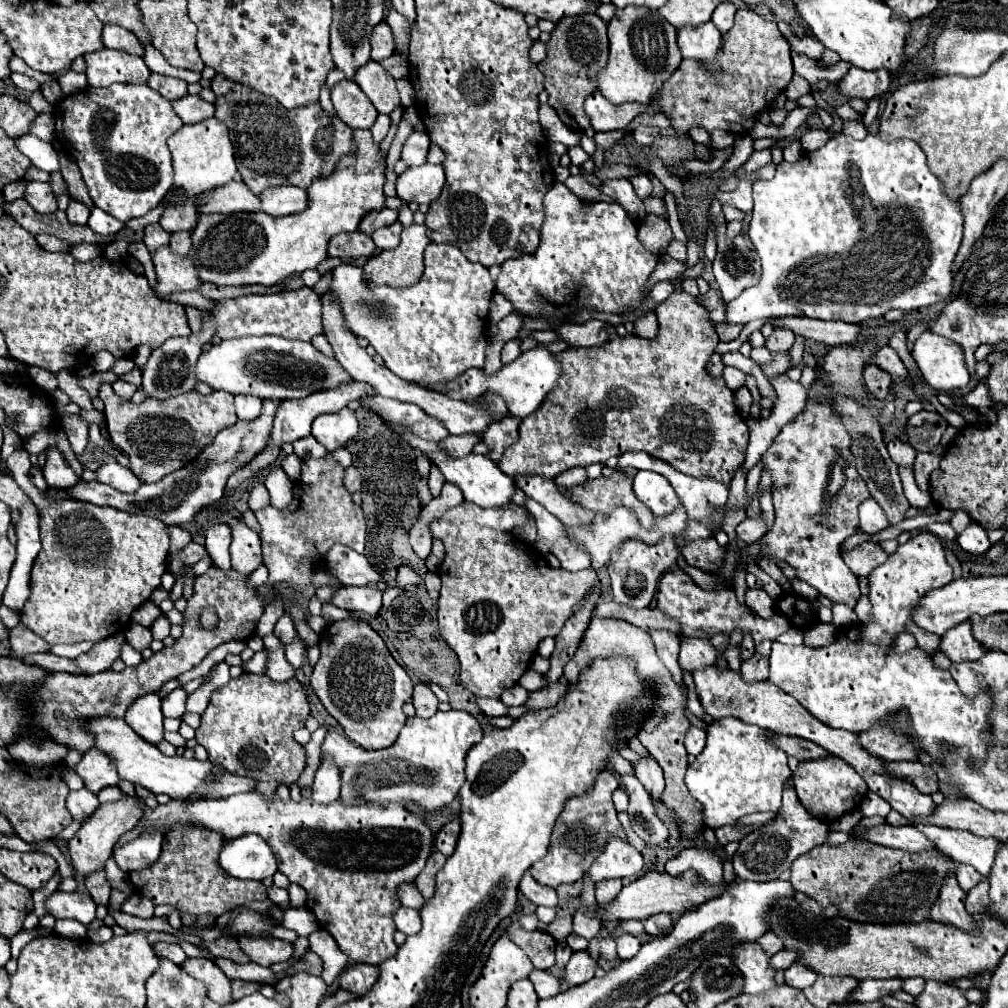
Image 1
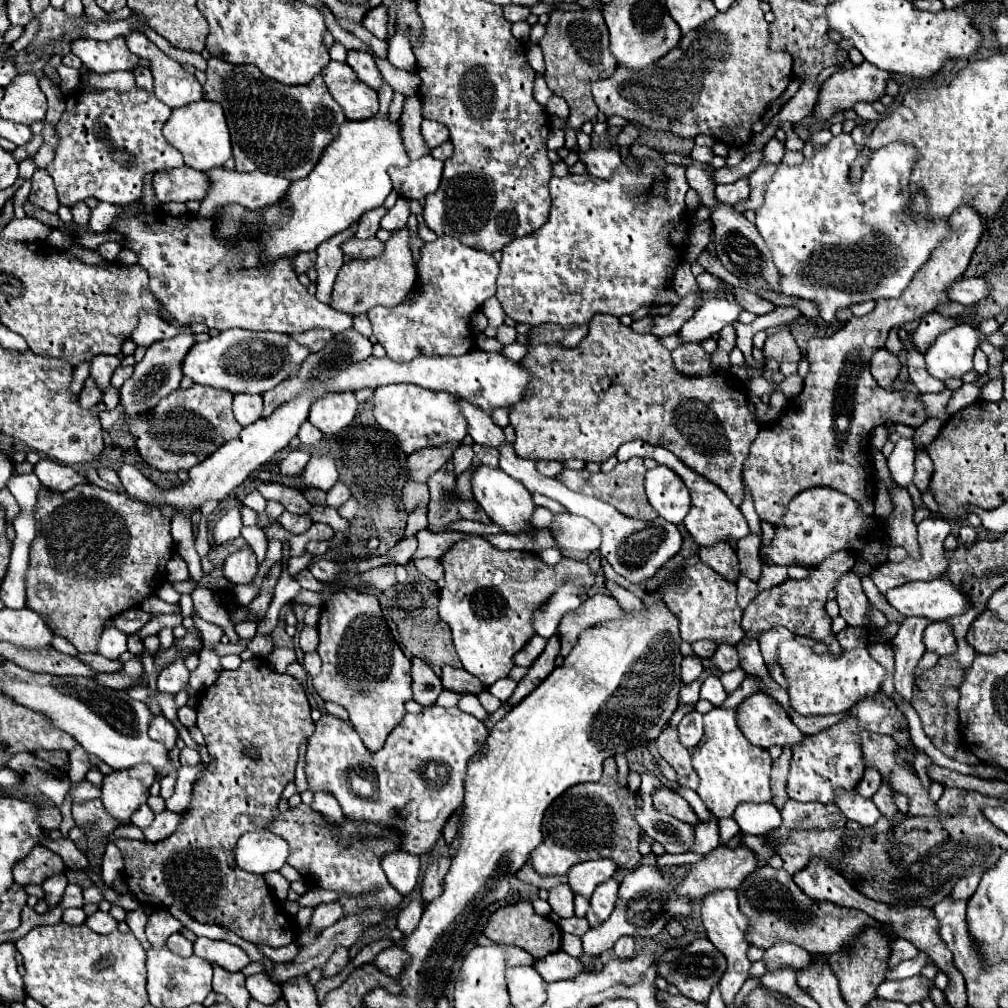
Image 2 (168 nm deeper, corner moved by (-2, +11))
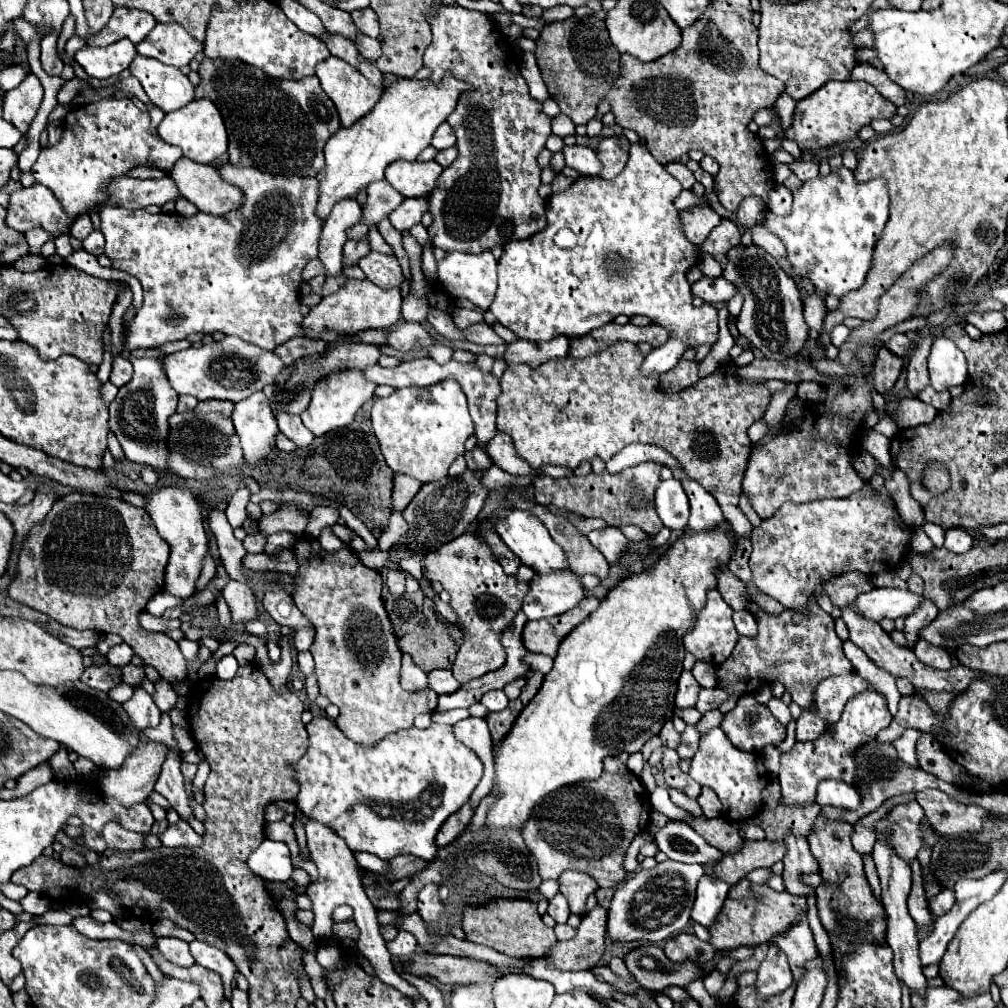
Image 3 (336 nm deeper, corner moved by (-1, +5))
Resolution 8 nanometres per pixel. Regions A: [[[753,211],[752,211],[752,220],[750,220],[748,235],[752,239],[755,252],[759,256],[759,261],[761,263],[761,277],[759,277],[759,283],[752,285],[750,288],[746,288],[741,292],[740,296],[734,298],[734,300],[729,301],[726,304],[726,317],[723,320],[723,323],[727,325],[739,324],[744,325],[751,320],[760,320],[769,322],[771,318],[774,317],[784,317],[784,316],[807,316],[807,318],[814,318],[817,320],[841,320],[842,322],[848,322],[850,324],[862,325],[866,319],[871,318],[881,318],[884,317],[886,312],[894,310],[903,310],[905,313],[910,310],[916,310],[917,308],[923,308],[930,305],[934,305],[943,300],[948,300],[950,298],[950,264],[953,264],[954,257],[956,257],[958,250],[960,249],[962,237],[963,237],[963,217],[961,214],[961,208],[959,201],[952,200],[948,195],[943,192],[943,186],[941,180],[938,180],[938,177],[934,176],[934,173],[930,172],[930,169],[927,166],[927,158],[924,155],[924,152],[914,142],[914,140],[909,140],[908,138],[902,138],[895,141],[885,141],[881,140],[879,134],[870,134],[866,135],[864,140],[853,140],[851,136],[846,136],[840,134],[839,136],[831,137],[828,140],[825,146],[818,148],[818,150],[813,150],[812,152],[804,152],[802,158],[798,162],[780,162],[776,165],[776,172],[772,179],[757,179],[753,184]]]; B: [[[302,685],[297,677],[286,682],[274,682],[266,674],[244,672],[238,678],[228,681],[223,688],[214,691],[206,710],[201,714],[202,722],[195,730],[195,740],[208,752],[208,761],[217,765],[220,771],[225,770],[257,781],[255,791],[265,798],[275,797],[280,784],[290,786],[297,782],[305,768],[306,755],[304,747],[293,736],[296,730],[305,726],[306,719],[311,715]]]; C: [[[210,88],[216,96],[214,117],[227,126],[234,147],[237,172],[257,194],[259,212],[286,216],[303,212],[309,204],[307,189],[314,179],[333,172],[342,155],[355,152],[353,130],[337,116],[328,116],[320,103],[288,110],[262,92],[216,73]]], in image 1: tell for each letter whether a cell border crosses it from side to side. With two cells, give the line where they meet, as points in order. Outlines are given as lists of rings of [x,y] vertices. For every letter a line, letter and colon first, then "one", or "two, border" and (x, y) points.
A: one
B: one
C: two, border (306, 189), (288, 184), (268, 186), (257, 195)

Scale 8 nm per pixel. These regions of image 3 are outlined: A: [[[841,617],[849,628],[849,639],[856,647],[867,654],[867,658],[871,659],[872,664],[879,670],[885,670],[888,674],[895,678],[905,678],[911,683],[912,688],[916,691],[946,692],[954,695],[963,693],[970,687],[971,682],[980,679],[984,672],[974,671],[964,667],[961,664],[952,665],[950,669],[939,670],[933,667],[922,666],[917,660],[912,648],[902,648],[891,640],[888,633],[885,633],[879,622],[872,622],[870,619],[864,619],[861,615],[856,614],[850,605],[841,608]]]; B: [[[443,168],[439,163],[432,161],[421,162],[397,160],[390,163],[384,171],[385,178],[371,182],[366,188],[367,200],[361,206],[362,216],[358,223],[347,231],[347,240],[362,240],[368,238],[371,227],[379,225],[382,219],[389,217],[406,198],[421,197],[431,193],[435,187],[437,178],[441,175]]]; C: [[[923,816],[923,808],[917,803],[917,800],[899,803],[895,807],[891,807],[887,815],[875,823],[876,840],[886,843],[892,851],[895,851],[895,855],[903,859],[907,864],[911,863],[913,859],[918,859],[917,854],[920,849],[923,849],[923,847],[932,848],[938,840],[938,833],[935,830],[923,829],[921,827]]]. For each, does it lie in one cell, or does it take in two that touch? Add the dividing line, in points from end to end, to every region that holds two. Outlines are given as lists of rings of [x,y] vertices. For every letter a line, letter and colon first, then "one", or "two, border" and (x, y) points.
A: one
B: two, border (385, 178), (395, 189), (406, 197)
C: one

